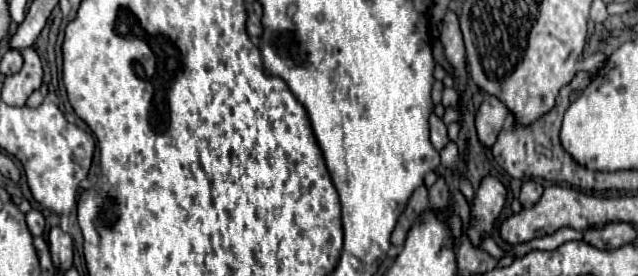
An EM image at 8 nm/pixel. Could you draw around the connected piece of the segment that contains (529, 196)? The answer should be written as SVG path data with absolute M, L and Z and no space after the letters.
M532 180L524 182L524 184L522 184L522 192L520 192L520 204L522 204L522 208L532 208L532 206L540 200L542 190L544 190L544 188L542 188L540 184L532 182Z

